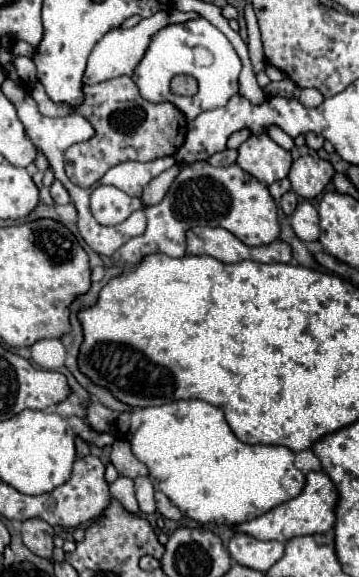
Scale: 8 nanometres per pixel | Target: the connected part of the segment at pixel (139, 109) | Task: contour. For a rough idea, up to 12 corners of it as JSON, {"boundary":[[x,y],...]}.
{"boundary":[[130,77],[84,87],[96,135],[66,151],[92,187],[124,161],[176,155],[186,117]]}

